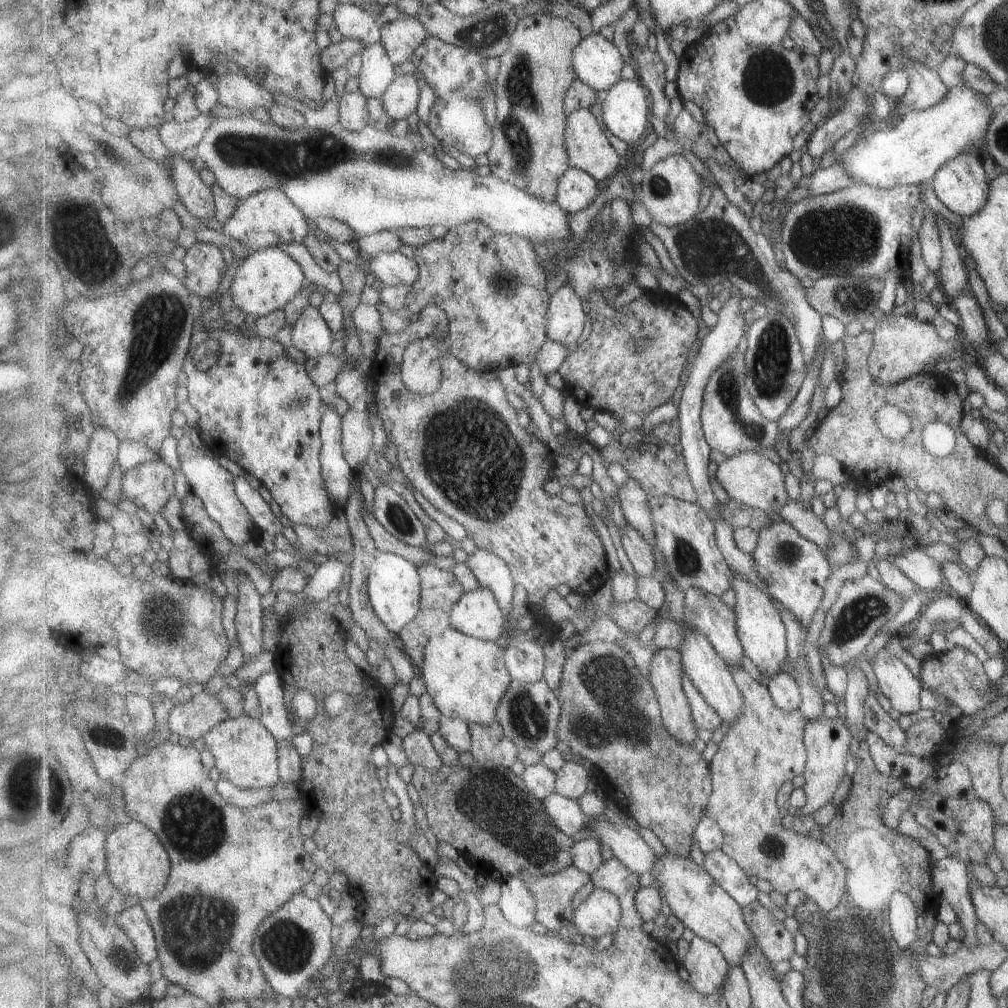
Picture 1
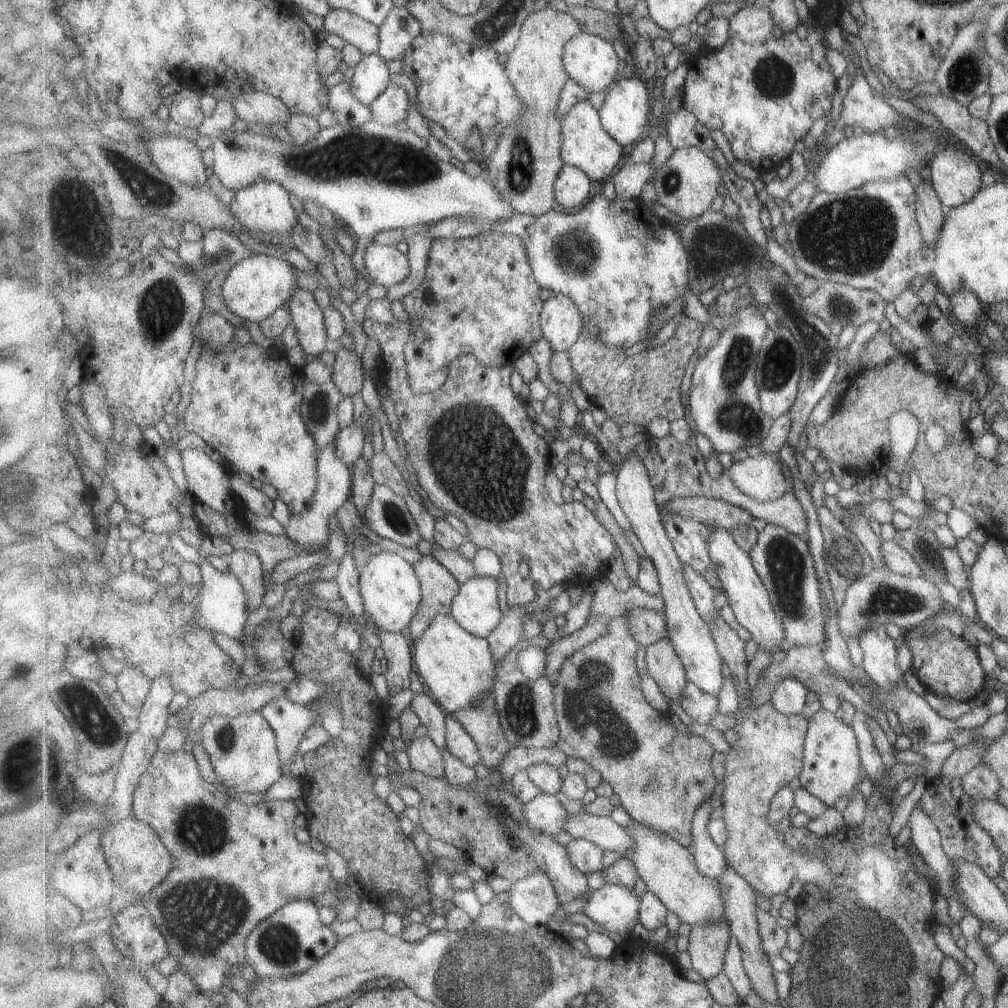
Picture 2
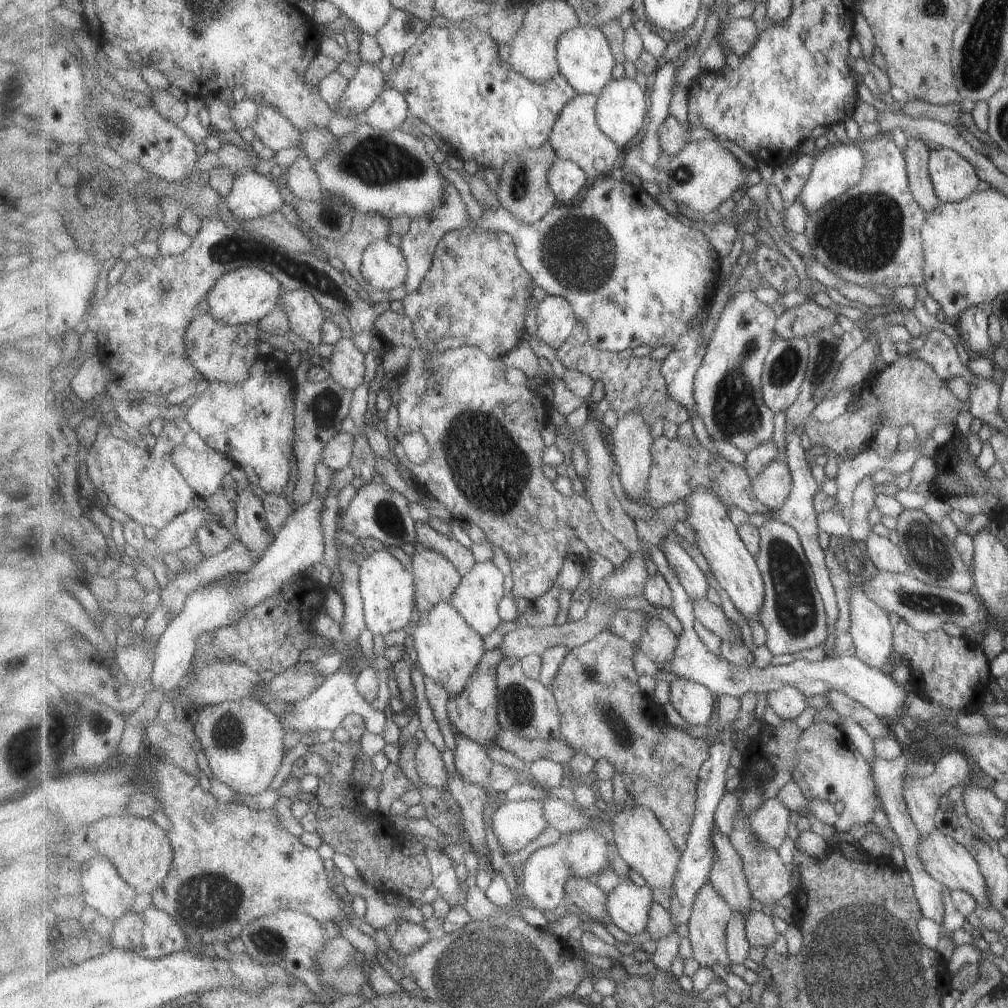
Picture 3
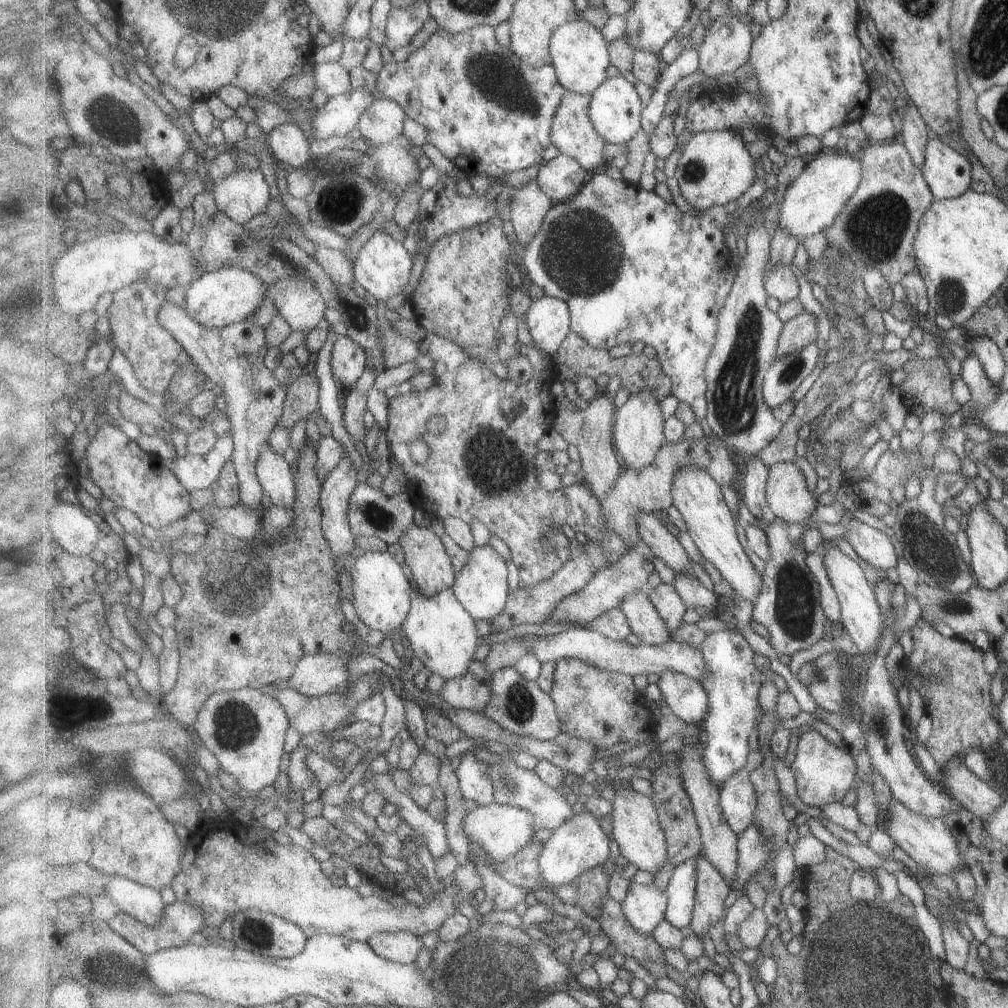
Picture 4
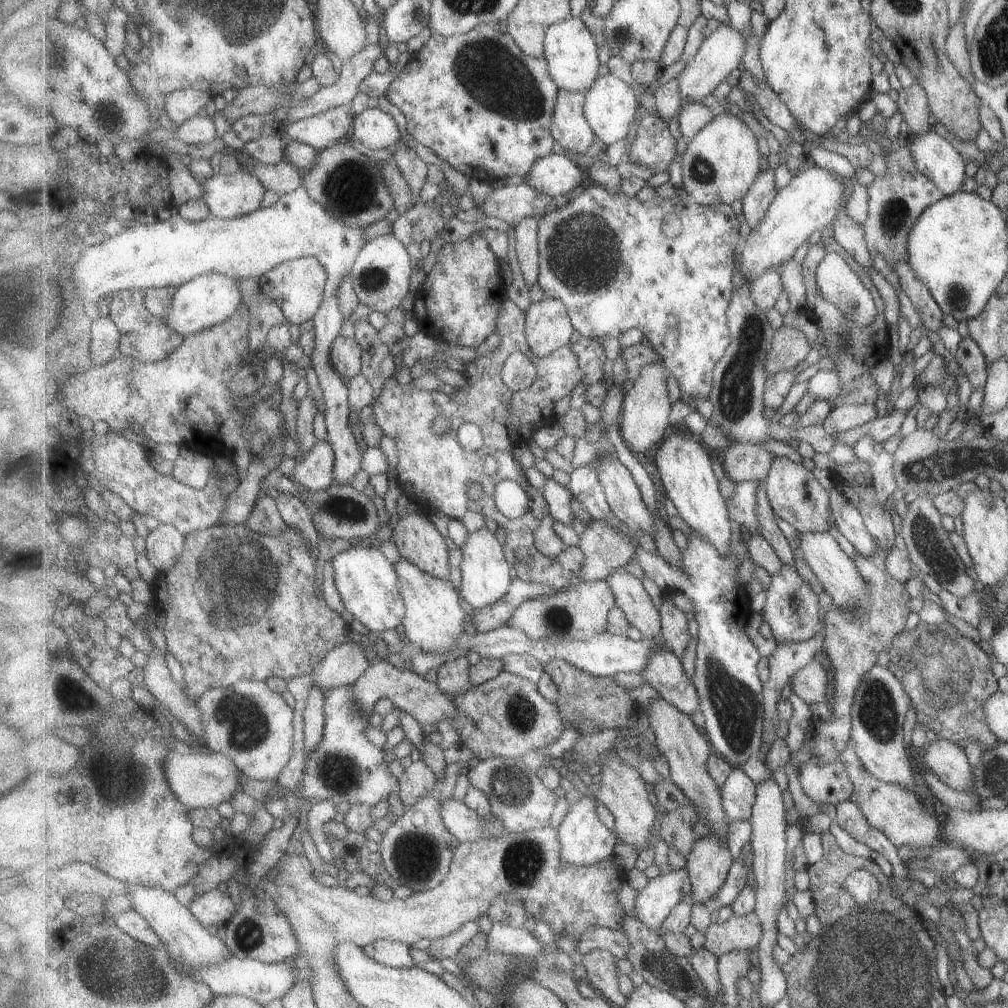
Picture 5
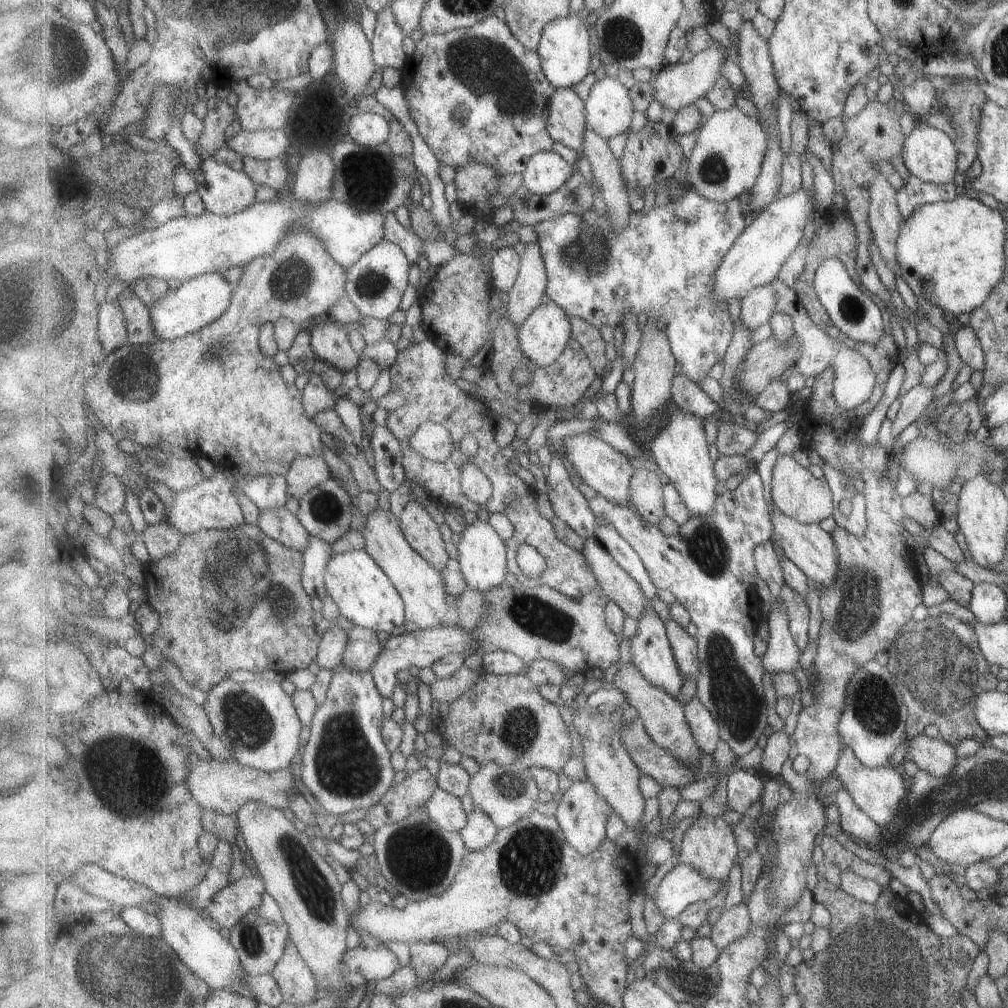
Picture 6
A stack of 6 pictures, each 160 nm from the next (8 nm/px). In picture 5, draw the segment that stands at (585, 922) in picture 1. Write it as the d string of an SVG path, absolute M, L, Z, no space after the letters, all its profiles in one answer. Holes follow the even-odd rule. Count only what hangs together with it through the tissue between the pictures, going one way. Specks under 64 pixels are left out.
M685 868L659 875L638 892L633 915L658 932L669 914L692 893L692 879Z

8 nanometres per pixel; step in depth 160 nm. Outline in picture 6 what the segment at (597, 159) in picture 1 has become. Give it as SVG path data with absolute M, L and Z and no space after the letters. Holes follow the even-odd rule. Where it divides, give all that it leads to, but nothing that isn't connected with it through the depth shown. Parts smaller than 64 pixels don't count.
M573 87L556 89L548 106L548 131L555 142L581 153L588 129L586 101Z

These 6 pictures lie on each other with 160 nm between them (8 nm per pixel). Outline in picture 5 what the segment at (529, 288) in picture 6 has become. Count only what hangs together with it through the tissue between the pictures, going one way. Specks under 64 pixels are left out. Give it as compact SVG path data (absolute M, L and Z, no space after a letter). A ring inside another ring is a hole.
M528 217L514 226L515 251L518 264L527 287L540 279L540 218Z

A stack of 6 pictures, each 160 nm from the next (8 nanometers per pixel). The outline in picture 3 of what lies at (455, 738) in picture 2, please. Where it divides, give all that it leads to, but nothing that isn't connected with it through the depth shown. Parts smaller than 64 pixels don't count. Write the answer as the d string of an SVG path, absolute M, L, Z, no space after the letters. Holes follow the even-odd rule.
M455 732L454 758L456 770L467 780L475 784L483 784L489 788L487 778L491 774L494 761L479 742Z

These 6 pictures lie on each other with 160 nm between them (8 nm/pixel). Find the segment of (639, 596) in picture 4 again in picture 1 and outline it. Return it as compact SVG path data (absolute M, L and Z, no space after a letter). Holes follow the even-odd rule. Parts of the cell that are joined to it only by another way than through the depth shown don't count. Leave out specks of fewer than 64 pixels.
M660 649L654 656L650 667L650 680L656 691L664 726L669 734L675 736L681 744L693 745L697 736L697 726L692 718L692 709L684 690L685 670L679 649Z

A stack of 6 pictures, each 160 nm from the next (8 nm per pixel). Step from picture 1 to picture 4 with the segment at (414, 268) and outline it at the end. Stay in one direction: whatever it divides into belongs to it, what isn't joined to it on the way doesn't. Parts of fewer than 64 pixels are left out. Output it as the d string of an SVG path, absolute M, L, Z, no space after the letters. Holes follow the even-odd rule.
M377 232L359 252L354 262L354 276L359 285L365 289L368 298L374 303L383 302L395 295L403 294L405 286L411 280L413 257L401 242L397 242L391 234Z

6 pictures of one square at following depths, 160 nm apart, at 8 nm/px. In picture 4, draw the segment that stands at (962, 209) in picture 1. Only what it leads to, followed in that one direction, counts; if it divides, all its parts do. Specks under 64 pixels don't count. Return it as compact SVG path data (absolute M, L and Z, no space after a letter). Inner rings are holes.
M932 137L926 148L923 175L936 201L960 197L969 188L969 162L959 152Z

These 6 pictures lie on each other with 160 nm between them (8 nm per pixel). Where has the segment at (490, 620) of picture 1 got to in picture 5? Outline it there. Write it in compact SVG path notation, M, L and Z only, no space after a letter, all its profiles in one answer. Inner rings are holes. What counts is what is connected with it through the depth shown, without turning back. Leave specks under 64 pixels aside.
M489 528L470 534L462 548L464 560L461 566L462 584L459 589L460 596L474 609L484 609L485 606L494 605L508 594L512 586L509 576L508 559L505 557L504 545L497 540L497 534Z

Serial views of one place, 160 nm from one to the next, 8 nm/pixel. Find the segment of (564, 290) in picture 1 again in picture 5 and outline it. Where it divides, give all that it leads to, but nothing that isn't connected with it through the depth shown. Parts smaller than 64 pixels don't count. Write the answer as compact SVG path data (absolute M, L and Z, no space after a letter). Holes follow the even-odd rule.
M544 296L526 311L527 341L536 357L548 357L569 345L575 332L563 300Z

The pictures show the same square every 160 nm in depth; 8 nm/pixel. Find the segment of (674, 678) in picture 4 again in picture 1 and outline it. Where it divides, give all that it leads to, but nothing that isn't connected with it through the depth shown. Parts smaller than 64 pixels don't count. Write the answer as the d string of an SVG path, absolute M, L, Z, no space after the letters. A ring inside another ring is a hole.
M684 675L684 690L685 695L692 709L692 718L694 724L703 730L713 733L714 730L720 728L724 720L722 717L705 701L699 689L694 686L694 683Z

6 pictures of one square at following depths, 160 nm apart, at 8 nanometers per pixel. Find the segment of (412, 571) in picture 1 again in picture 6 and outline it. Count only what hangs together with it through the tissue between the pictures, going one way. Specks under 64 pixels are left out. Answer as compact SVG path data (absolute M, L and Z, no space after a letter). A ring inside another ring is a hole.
M364 548L332 555L324 579L329 596L340 608L343 617L353 626L391 634L407 620L404 598L390 581L388 574Z

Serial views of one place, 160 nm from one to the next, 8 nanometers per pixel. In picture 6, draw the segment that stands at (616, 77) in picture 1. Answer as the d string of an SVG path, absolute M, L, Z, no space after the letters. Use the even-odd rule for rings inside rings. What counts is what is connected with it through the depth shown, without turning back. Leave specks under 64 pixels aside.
M569 14L567 17L550 22L545 28L536 50L541 57L542 67L549 82L557 89L575 86L591 73L590 28L579 14Z

